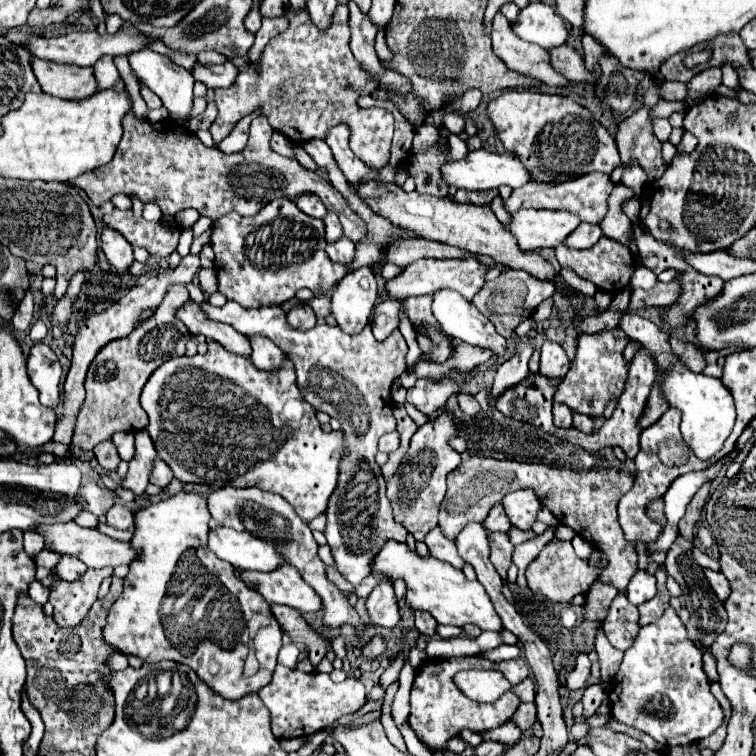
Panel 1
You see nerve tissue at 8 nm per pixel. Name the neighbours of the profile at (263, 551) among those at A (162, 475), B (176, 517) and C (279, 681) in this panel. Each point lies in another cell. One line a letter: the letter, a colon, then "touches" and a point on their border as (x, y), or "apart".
A: apart
B: touches (216, 555)
C: apart

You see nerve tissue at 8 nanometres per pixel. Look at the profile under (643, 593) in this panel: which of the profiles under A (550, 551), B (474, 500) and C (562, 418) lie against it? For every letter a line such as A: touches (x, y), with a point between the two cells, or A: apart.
A: apart
B: touches (629, 581)
C: apart

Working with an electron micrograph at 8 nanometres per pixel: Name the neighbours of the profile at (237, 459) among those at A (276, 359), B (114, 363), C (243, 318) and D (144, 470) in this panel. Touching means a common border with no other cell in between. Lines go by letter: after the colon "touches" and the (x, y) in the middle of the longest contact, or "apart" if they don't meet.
A: touches (266, 371)
B: touches (145, 384)
C: touches (339, 469)
D: touches (153, 442)

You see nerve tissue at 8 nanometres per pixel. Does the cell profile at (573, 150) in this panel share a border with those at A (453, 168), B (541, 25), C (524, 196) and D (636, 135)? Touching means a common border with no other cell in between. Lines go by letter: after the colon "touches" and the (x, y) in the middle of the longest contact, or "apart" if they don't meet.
A: touches (519, 161)
B: apart
C: touches (570, 179)
D: touches (618, 152)

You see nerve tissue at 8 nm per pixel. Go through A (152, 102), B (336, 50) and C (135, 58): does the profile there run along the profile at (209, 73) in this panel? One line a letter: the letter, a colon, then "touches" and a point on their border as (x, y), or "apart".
A: apart
B: touches (231, 84)
C: touches (193, 75)

